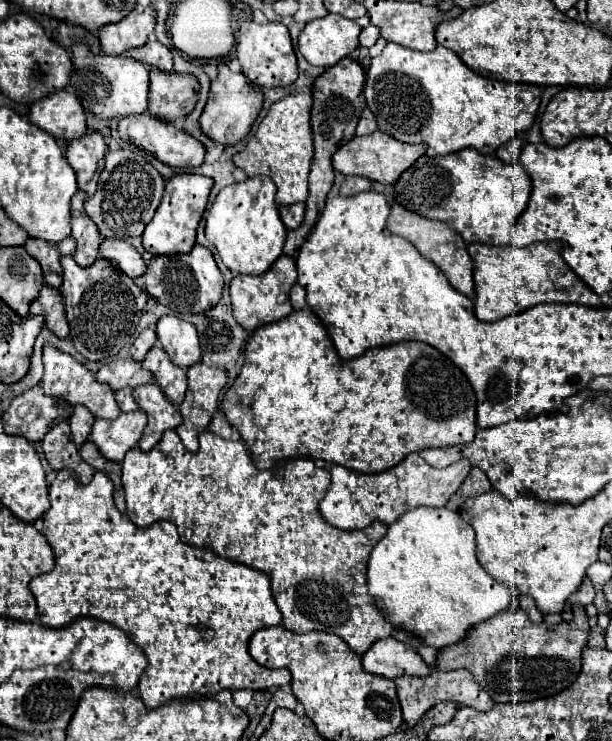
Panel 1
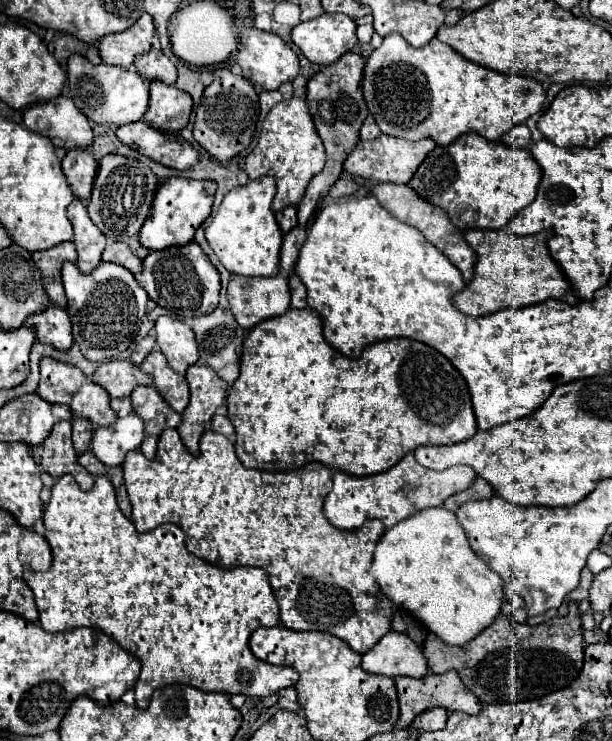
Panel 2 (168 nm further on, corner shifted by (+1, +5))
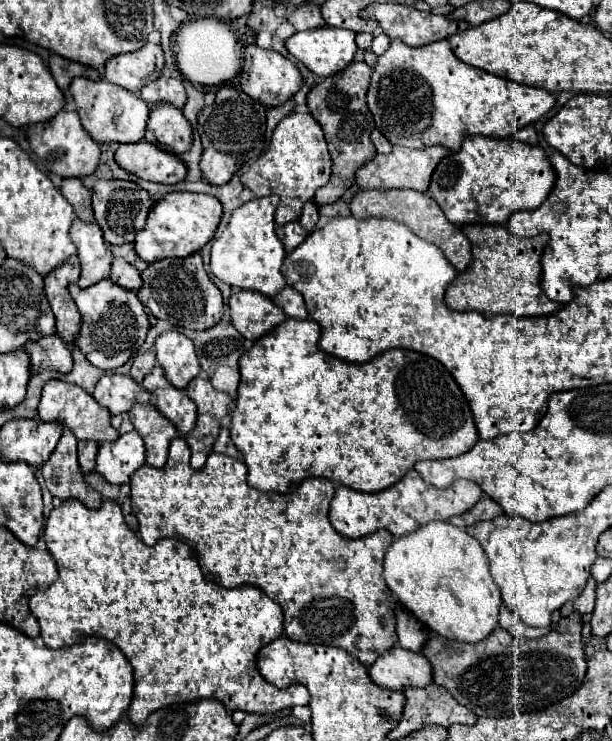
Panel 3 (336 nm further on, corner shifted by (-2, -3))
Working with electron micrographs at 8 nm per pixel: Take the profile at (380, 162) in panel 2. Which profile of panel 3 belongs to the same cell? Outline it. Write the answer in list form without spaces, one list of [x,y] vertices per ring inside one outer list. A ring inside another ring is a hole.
[[[395,145],[391,153],[387,155],[375,155],[373,161],[367,161],[357,173],[355,173],[355,183],[361,189],[393,189],[393,187],[405,187],[405,189],[415,189],[415,191],[427,191],[429,179],[437,163],[449,153],[445,147],[427,147],[427,149],[409,149]]]

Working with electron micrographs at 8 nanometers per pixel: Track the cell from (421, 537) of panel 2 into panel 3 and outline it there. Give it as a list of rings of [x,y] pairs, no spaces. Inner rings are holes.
[[[433,521],[417,531],[397,537],[385,553],[383,577],[399,601],[429,629],[461,643],[485,639],[497,625],[501,591],[495,585],[487,555],[477,539],[463,527]]]

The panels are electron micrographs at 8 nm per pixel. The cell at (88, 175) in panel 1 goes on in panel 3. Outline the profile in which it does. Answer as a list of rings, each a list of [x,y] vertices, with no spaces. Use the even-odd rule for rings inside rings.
[[[73,177],[73,179],[63,179],[61,193],[63,193],[65,199],[73,205],[73,209],[75,209],[75,213],[77,213],[79,219],[83,219],[83,221],[91,221],[91,219],[93,219],[91,191],[83,185],[81,179],[77,179],[77,177]]]

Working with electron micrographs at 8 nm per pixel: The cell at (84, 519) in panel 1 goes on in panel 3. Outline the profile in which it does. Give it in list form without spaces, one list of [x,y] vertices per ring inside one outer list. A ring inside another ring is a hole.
[[[67,499],[67,501],[61,501],[59,507],[55,507],[47,519],[47,525],[45,525],[45,531],[43,531],[43,537],[47,541],[47,549],[49,553],[53,555],[55,563],[57,563],[57,569],[59,569],[59,579],[49,585],[45,591],[37,591],[35,595],[29,597],[29,609],[31,613],[37,617],[39,625],[41,625],[41,639],[47,647],[65,647],[65,645],[71,645],[75,643],[79,637],[85,635],[93,635],[93,637],[101,637],[101,639],[107,639],[111,643],[115,643],[123,655],[127,657],[127,661],[131,663],[133,667],[133,673],[135,673],[135,689],[133,689],[133,701],[129,705],[129,719],[135,723],[135,725],[141,725],[147,721],[149,713],[157,711],[159,707],[167,707],[167,705],[173,705],[173,703],[185,703],[185,701],[197,701],[197,699],[219,699],[227,709],[231,711],[245,711],[245,713],[275,713],[279,709],[285,709],[285,707],[293,707],[293,705],[307,705],[309,703],[309,691],[299,685],[299,683],[293,683],[289,687],[275,687],[271,685],[269,681],[265,681],[261,677],[261,673],[257,671],[257,663],[255,663],[255,657],[257,657],[257,651],[271,643],[273,639],[281,637],[283,633],[283,611],[281,607],[269,599],[261,589],[257,587],[251,587],[251,585],[241,585],[241,587],[235,587],[235,589],[227,589],[227,587],[221,587],[213,581],[207,581],[201,573],[201,567],[197,563],[197,557],[195,557],[195,551],[183,543],[181,539],[161,539],[157,541],[153,547],[145,545],[125,523],[123,519],[123,513],[121,513],[121,507],[119,503],[113,503],[111,499],[103,501],[103,505],[99,509],[89,509],[89,507],[83,507],[81,501],[77,499]]]

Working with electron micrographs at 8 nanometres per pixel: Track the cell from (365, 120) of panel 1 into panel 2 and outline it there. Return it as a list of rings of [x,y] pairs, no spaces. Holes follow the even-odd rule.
[[[368,115],[366,121],[364,121],[364,125],[362,125],[362,129],[360,129],[360,137],[362,137],[362,139],[376,139],[378,135],[382,135],[382,131],[380,131],[378,125],[374,123],[374,117]]]

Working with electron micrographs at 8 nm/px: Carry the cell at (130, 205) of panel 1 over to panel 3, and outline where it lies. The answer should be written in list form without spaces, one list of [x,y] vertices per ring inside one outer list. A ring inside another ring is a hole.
[[[101,179],[93,185],[93,213],[95,221],[103,231],[103,237],[111,245],[131,243],[135,235],[145,227],[147,215],[153,207],[153,201],[145,189],[141,189],[135,181],[121,179]]]

